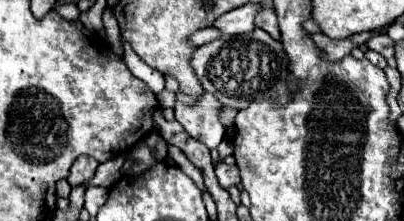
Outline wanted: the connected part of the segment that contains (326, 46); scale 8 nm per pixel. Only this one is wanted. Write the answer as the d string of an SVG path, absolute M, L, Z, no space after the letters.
M311 34L311 38L315 38L315 44L325 52L325 58L327 60L341 60L343 56L347 56L355 46L361 46L365 44L369 38L365 38L365 34L357 34L357 36L351 36L351 38L345 38L345 40L333 40L325 34Z

